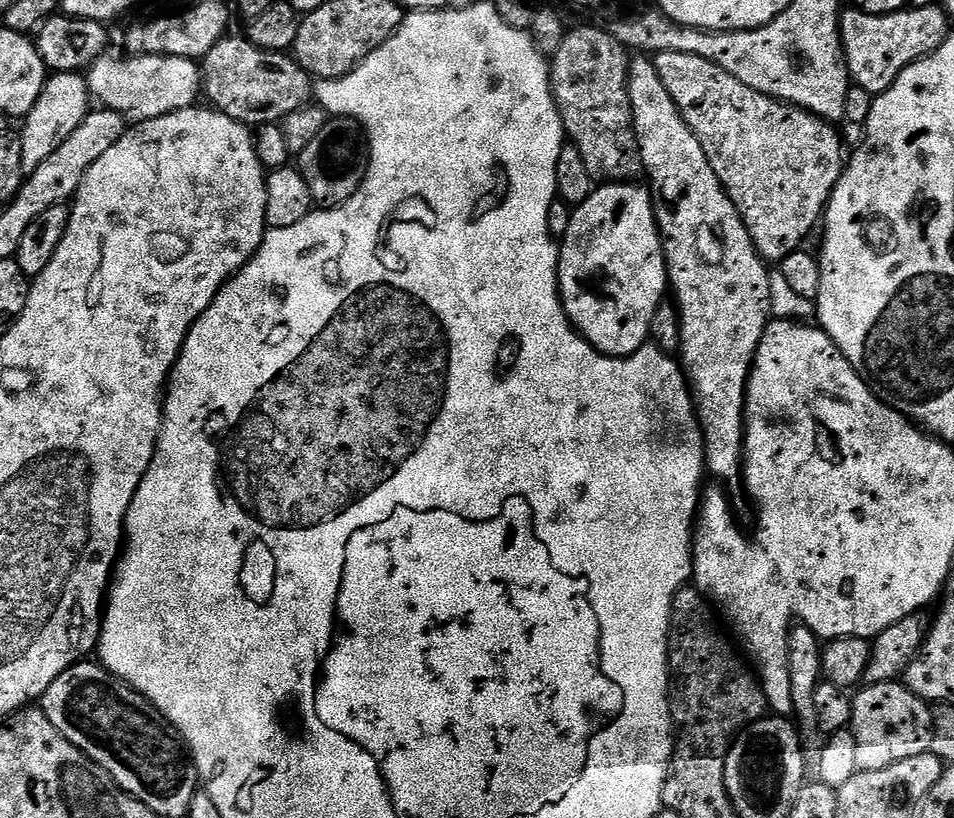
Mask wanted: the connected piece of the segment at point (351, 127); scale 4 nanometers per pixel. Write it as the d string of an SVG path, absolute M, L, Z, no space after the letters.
M349 116L329 119L322 131L298 154L298 167L306 186L310 186L312 203L324 208L338 208L360 189L368 173L370 149L368 133L357 120Z

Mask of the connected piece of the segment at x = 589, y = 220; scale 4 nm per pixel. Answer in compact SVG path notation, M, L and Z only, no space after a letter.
M604 182L593 187L586 202L572 208L570 230L559 241L560 301L573 328L606 356L632 356L649 343L656 307L665 303L669 291L664 240L656 225L656 206L651 191L640 182Z

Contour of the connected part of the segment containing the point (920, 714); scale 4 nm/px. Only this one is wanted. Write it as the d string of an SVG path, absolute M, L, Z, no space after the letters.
M903 683L869 684L852 696L850 731L857 746L859 771L882 770L931 749L932 708Z

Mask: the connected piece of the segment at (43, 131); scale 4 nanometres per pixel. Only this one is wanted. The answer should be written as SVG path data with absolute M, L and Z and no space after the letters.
M79 71L58 72L49 75L44 82L42 94L38 94L38 102L28 111L28 115L23 117L24 129L18 132L22 142L22 166L25 173L33 172L74 130L82 123L82 118L90 111L90 93L87 79Z

